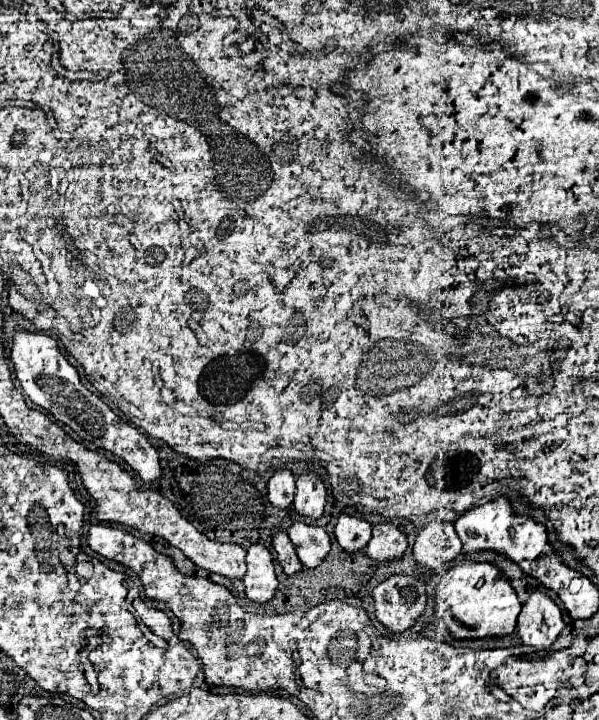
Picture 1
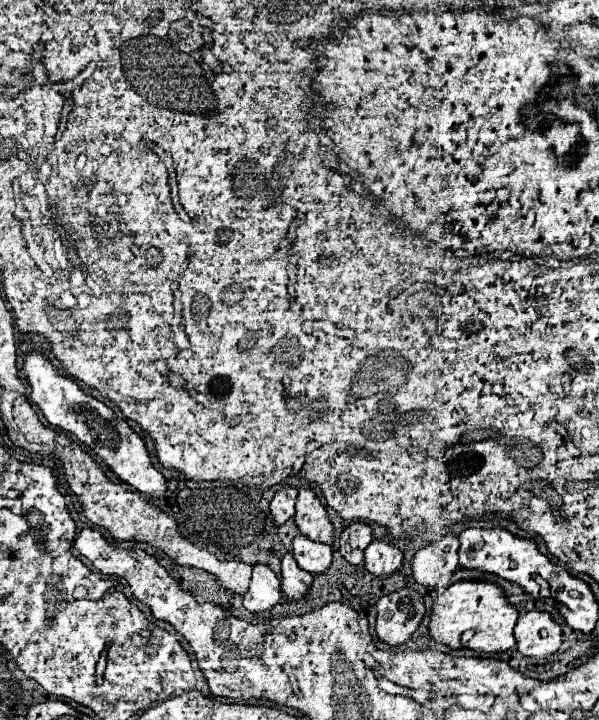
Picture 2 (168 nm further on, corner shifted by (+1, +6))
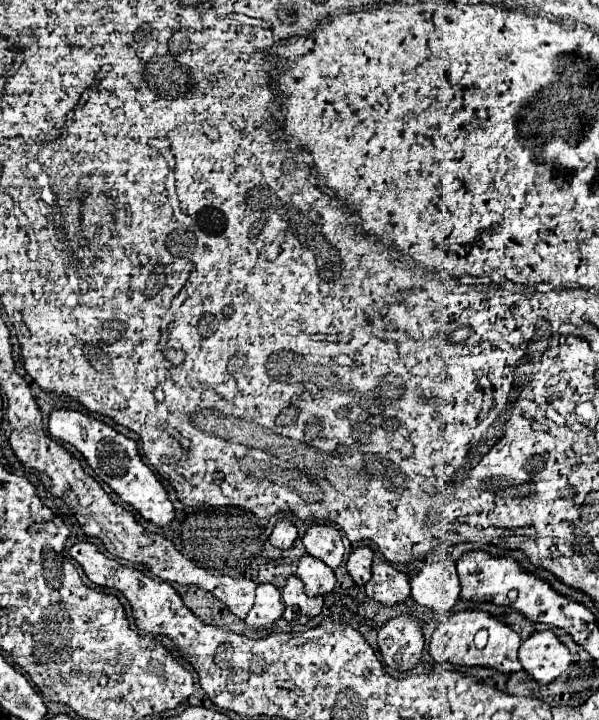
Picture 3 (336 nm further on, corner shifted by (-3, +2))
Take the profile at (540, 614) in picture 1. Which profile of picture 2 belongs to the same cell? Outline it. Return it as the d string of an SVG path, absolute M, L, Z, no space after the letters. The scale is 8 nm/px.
M526 612L514 628L516 648L522 656L546 660L560 650L562 628L546 612Z

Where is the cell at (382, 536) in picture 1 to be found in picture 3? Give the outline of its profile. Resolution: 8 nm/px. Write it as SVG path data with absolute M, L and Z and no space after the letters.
M374 562L372 578L364 586L370 598L392 606L410 596L410 580L404 572L398 572L390 562Z

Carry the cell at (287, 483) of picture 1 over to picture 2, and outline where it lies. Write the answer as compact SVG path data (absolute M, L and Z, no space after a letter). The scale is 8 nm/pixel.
M282 488L280 492L276 492L274 500L270 502L270 512L272 512L272 520L276 526L282 526L286 520L290 520L294 516L294 504L296 504L296 496L298 490L296 488Z

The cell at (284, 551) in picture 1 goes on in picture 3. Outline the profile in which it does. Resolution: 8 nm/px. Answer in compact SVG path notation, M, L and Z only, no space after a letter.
M298 576L288 578L286 586L282 588L282 600L286 606L282 616L294 626L306 624L322 610L322 604L324 604L320 596L306 596L304 582Z

